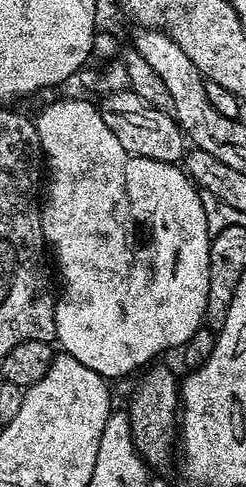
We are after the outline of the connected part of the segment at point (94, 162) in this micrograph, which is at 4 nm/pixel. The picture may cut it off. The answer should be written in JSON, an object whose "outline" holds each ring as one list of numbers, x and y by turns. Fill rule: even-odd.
{"outline":[[58,100,36,116,36,123,44,164,48,169,48,183,44,188,44,203,41,205,42,234,46,237,53,259,54,256,58,259,58,268,62,271,63,288,62,292,60,288,60,295,54,306,57,343,62,343,61,351,65,355,76,358,76,362,84,362,88,370,96,370,96,374,101,376,113,378,126,376,129,372,137,373,151,362,157,361,154,359,161,352,166,352,169,348,181,349,196,334,198,328,203,327,208,302,208,258,212,235,208,230,204,207,201,206,200,191,178,164,156,162,152,158,133,156,128,150,124,150,124,146,120,146,120,138,116,138,116,134,112,134,112,130,104,122,97,103,89,104,86,100]]}

